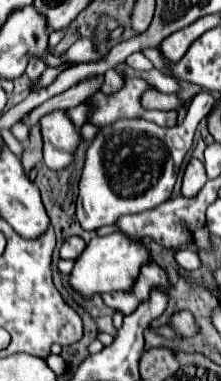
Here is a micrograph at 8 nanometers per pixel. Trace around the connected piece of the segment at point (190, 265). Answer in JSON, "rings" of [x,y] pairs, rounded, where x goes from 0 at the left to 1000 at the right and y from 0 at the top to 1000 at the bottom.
{"rings":[[[819,651],[792,661],[792,677],[801,688],[837,703],[837,709],[891,709],[910,698],[910,682],[900,682],[900,667],[855,656],[855,651]]]}

